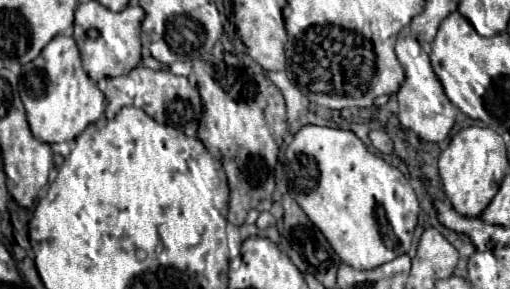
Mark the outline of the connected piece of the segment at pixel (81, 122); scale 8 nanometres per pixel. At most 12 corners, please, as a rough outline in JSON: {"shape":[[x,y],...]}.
{"shape":[[73,38],[51,40],[47,92],[23,100],[31,132],[75,140],[105,112]]}

